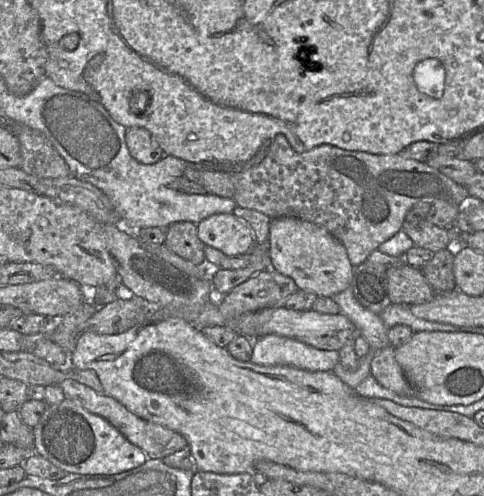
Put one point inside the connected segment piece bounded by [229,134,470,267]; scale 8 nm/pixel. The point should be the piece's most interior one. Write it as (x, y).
(361, 198)

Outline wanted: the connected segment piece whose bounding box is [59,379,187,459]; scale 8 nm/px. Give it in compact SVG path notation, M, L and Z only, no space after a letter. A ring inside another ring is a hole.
M66 379L59 385L65 397L79 402L89 412L103 417L120 431L129 442L142 449L148 458L163 459L187 447L187 441L180 433L136 416L119 401L104 393L99 393L91 387L72 379Z

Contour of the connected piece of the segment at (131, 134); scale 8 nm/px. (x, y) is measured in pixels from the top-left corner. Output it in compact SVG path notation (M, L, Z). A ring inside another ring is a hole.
M127 128L125 140L131 156L142 164L154 164L167 155L145 128Z

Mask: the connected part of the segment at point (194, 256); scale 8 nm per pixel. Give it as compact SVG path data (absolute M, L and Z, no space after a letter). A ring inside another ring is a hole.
M181 221L166 228L164 244L174 253L195 265L206 264L205 244L197 235L197 224Z

